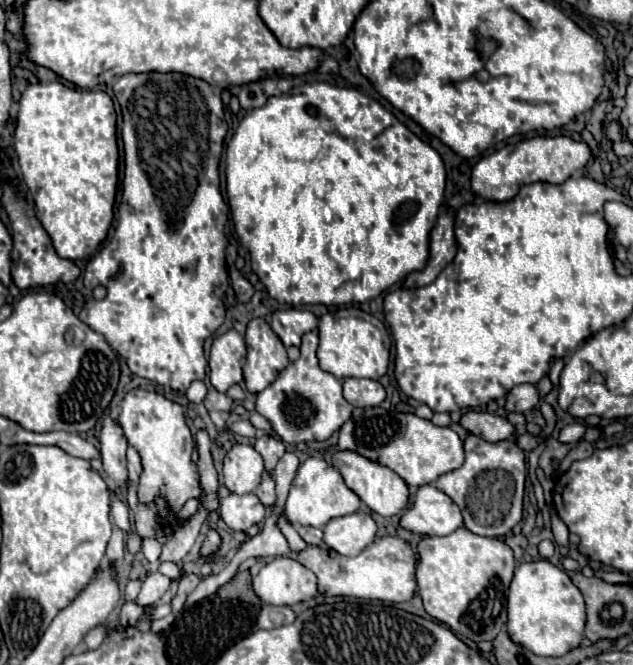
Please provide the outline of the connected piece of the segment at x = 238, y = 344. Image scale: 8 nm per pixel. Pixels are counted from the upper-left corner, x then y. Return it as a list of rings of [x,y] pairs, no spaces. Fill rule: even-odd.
[[[228,330],[214,338],[210,350],[210,382],[218,392],[226,392],[232,384],[240,384],[242,366],[246,362],[246,344],[236,330]]]

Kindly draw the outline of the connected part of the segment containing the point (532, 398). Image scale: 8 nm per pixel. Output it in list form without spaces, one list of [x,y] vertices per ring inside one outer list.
[[[518,384],[510,390],[506,400],[506,406],[513,406],[509,412],[523,413],[539,403],[540,395],[534,384]]]

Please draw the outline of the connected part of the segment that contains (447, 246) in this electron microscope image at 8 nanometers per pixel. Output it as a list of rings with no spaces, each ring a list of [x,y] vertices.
[[[446,210],[440,214],[436,228],[430,236],[430,260],[424,270],[412,272],[404,280],[404,288],[420,288],[426,284],[432,284],[436,276],[442,272],[442,268],[452,262],[456,256],[456,238],[454,238],[454,210]]]

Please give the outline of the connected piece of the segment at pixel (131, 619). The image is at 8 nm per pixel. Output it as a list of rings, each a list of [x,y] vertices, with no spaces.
[[[134,602],[122,604],[122,608],[120,608],[120,622],[122,622],[122,626],[134,626],[138,616],[140,616],[140,606],[138,604],[134,604]]]

